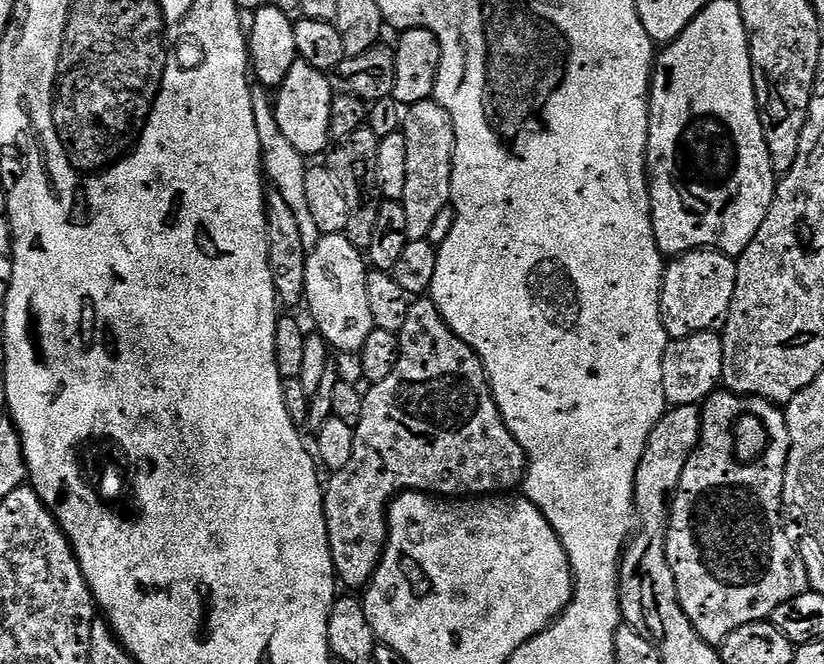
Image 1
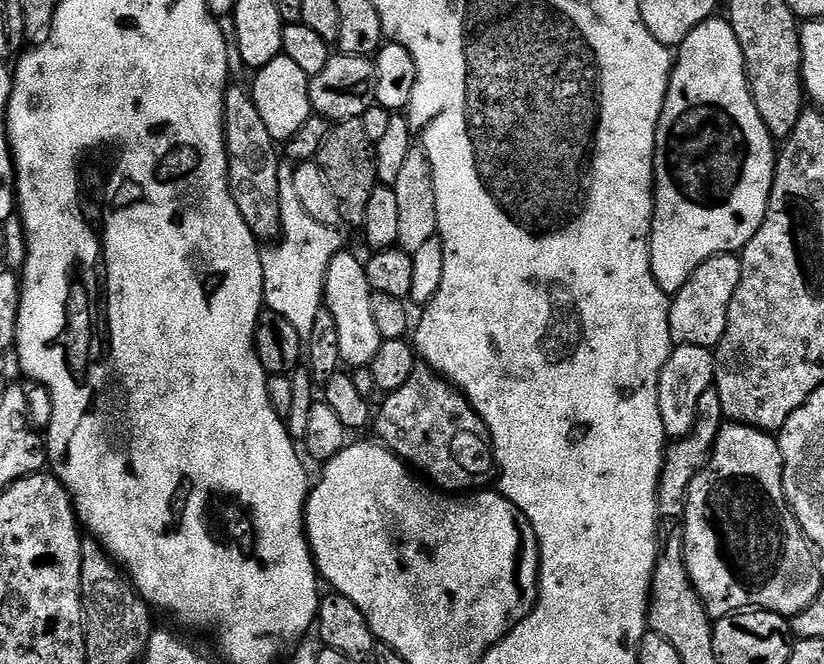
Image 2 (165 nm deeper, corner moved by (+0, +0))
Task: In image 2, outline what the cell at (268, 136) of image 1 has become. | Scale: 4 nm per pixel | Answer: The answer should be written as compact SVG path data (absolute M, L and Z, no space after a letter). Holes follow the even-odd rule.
M282 162L278 170L278 198L282 209L282 226L279 240L261 251L264 302L269 312L282 314L286 322L298 330L301 338L307 338L314 330L314 318L325 307L324 283L330 262L342 251L344 244L336 228L315 222L303 209L295 193L295 165Z

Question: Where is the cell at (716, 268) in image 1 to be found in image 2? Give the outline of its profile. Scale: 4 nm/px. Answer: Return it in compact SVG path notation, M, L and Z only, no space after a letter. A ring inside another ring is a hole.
M736 254L710 258L702 262L694 274L690 274L686 286L675 292L670 300L668 321L673 345L715 349L722 342L722 334L726 334L730 298L734 298L734 290L738 290L738 278L742 278L742 266Z

